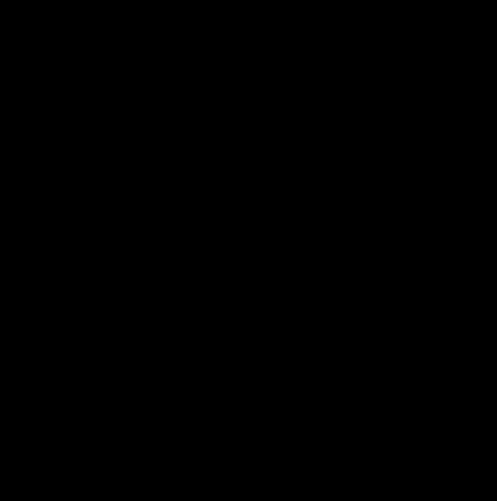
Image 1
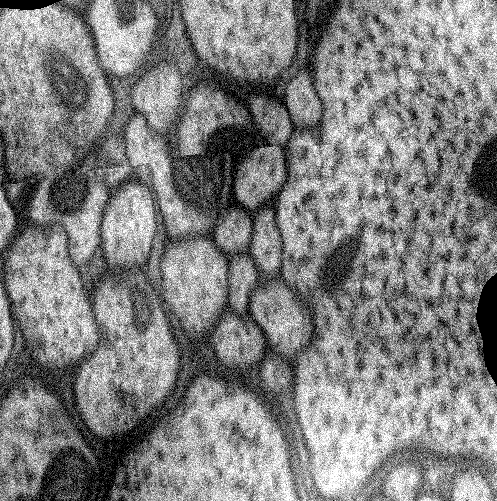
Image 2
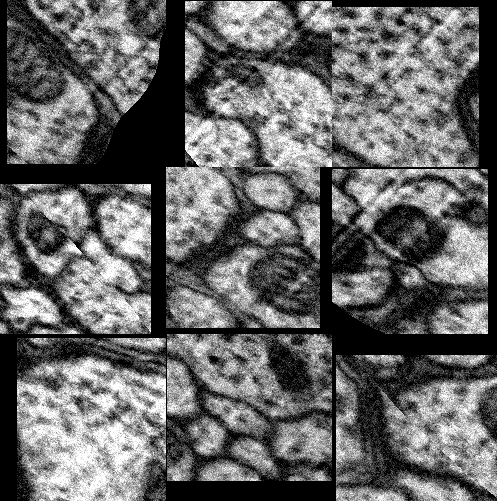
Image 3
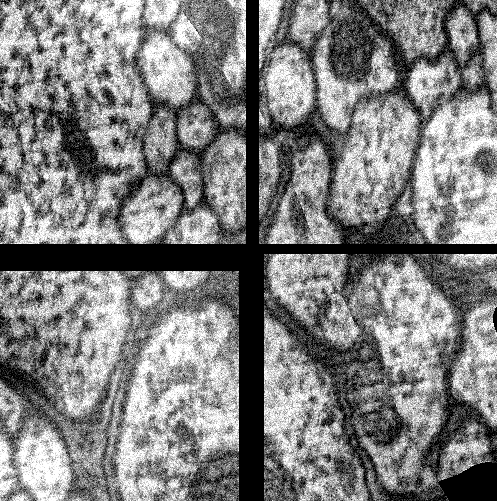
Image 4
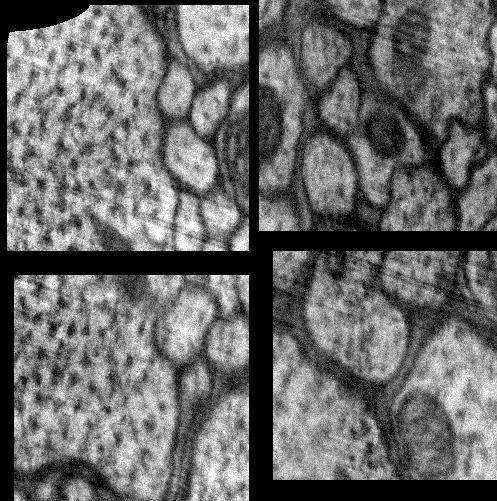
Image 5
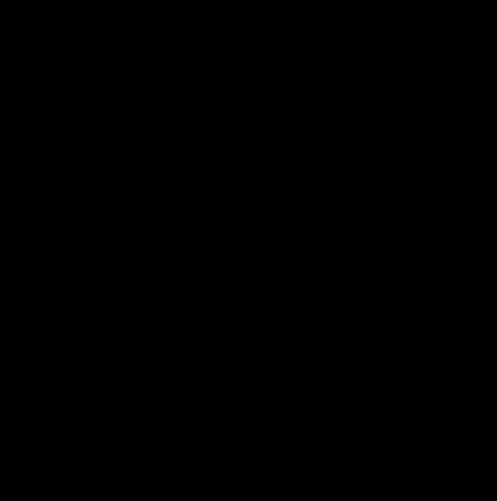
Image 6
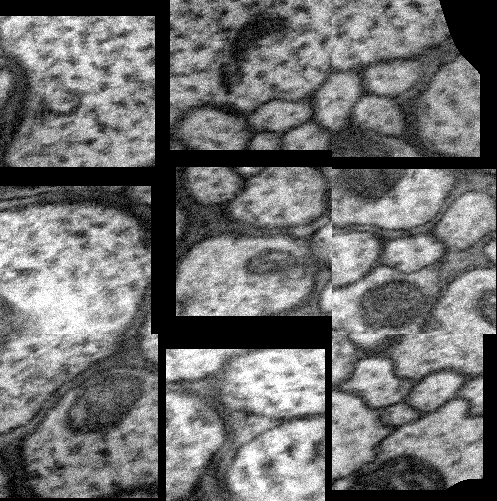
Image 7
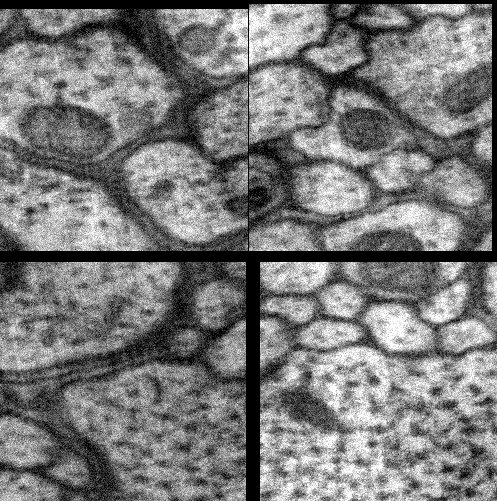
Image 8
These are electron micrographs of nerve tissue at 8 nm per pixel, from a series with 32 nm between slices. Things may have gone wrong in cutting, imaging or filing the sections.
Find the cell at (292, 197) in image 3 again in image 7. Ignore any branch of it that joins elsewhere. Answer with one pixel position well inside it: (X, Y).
(390, 78)

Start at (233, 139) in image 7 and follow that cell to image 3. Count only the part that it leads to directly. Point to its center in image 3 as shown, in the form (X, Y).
(317, 440)

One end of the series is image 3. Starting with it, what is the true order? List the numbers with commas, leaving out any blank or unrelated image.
3, 5, 2, 8, 4, 7

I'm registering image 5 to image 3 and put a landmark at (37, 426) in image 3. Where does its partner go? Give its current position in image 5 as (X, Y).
(294, 378)

